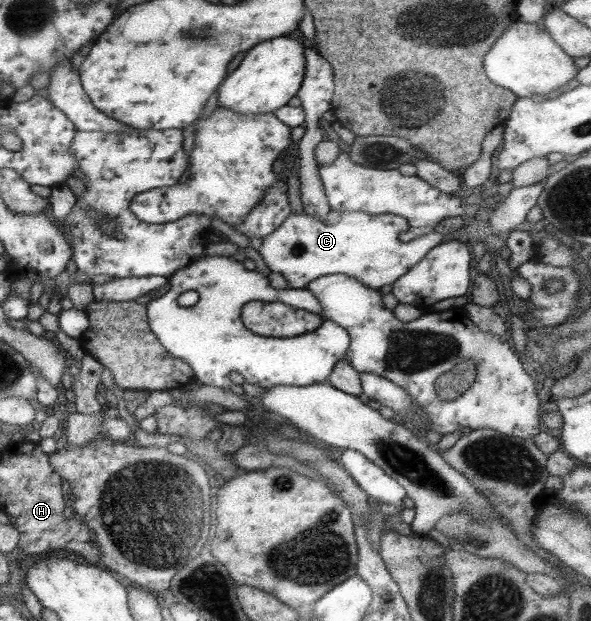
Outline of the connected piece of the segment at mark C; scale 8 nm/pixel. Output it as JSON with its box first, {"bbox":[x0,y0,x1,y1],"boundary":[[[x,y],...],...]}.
{"bbox":[257,210,458,290],"boundary":[[[302,210],[299,214],[290,213],[274,232],[262,238],[257,251],[270,271],[283,276],[287,288],[301,289],[325,275],[346,275],[378,290],[406,274],[433,246],[452,239],[458,241],[458,232],[440,234],[432,231],[408,240],[402,236],[403,221],[393,215],[370,216],[364,212],[330,210],[326,220],[321,220],[310,218]]]}

